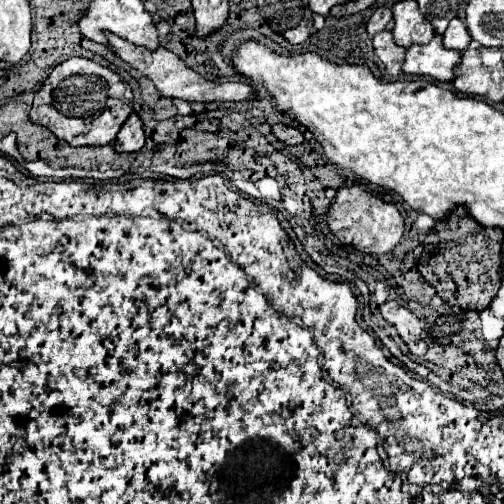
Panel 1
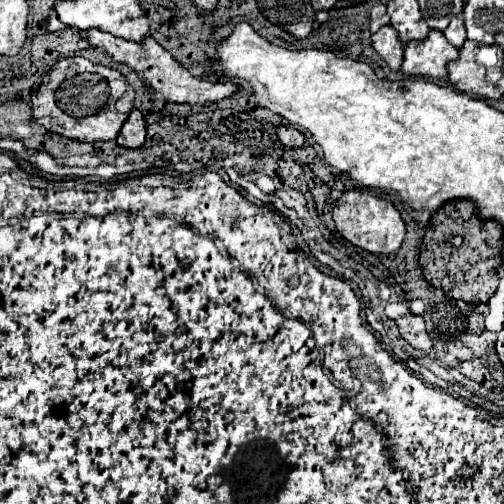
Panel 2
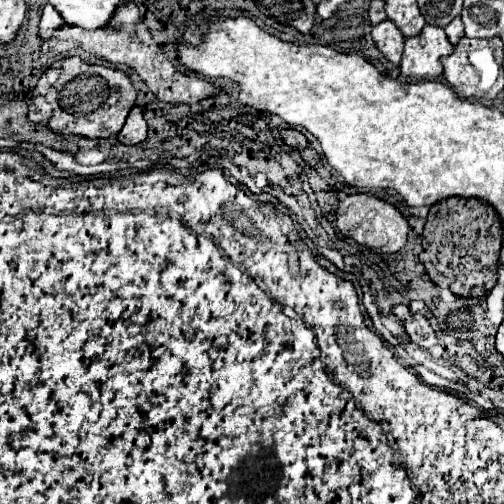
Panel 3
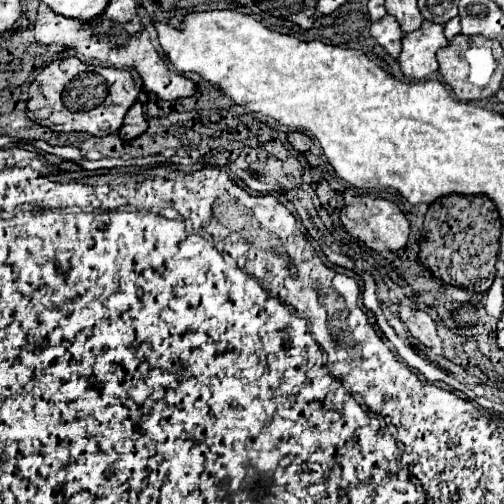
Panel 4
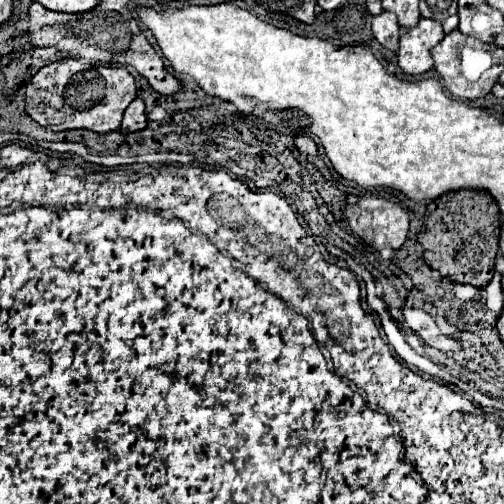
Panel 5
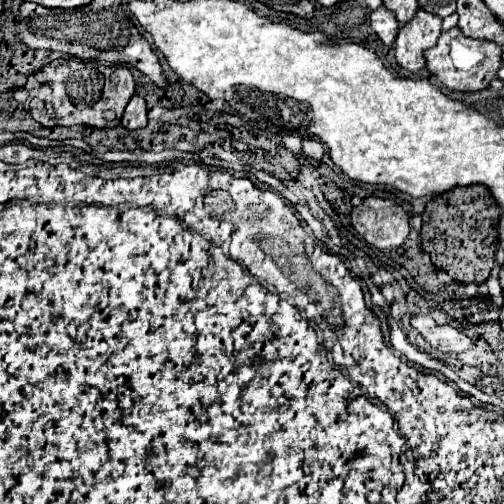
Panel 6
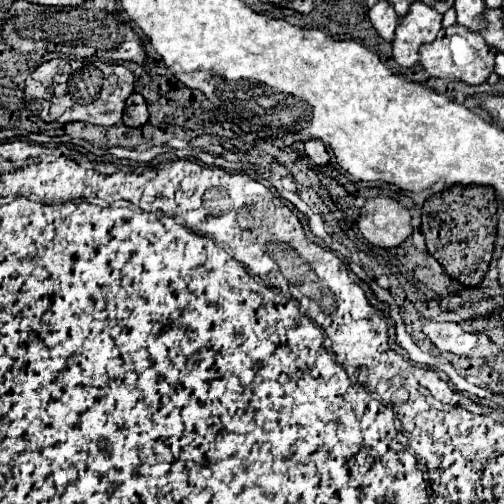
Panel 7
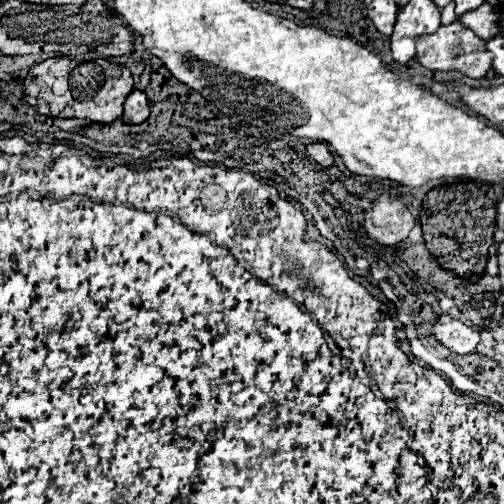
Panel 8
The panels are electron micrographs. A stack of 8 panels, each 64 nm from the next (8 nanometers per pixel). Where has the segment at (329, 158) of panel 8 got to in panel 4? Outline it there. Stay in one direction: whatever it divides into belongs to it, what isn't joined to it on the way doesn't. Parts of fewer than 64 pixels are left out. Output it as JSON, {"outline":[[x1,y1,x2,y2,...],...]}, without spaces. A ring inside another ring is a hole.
{"outline":[[292,132,292,134,288,134,288,142,298,150,298,152,308,152,314,144,312,144,312,140,310,140,310,136,306,136,306,134,302,134,302,132]]}

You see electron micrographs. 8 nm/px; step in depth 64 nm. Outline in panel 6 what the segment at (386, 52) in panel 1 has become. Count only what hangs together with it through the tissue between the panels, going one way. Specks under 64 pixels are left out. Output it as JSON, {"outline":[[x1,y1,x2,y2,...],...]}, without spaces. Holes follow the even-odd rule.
{"outline":[[378,8,370,14,370,24,374,28,374,32,378,34,378,38,386,44,386,46,392,46,394,40,396,40,396,34,398,34,398,20,394,16,394,12,388,12,388,8]]}

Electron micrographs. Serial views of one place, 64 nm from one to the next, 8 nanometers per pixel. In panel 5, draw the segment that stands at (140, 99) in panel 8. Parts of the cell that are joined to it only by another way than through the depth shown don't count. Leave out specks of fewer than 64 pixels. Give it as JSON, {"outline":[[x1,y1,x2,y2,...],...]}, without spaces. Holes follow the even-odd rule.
{"outline":[[136,98,130,102,130,106,124,112,124,120,120,130,122,132,136,132,146,128,146,112,144,112,144,102,142,98]]}

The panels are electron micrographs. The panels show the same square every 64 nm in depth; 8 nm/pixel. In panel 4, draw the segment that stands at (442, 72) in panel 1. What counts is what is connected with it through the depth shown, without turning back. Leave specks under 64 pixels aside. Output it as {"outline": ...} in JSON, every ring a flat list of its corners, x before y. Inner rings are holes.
{"outline":[[424,20,416,32,404,34,402,38,402,52,398,56,402,74,418,80,434,74,438,70,436,52,446,44,444,26]]}

